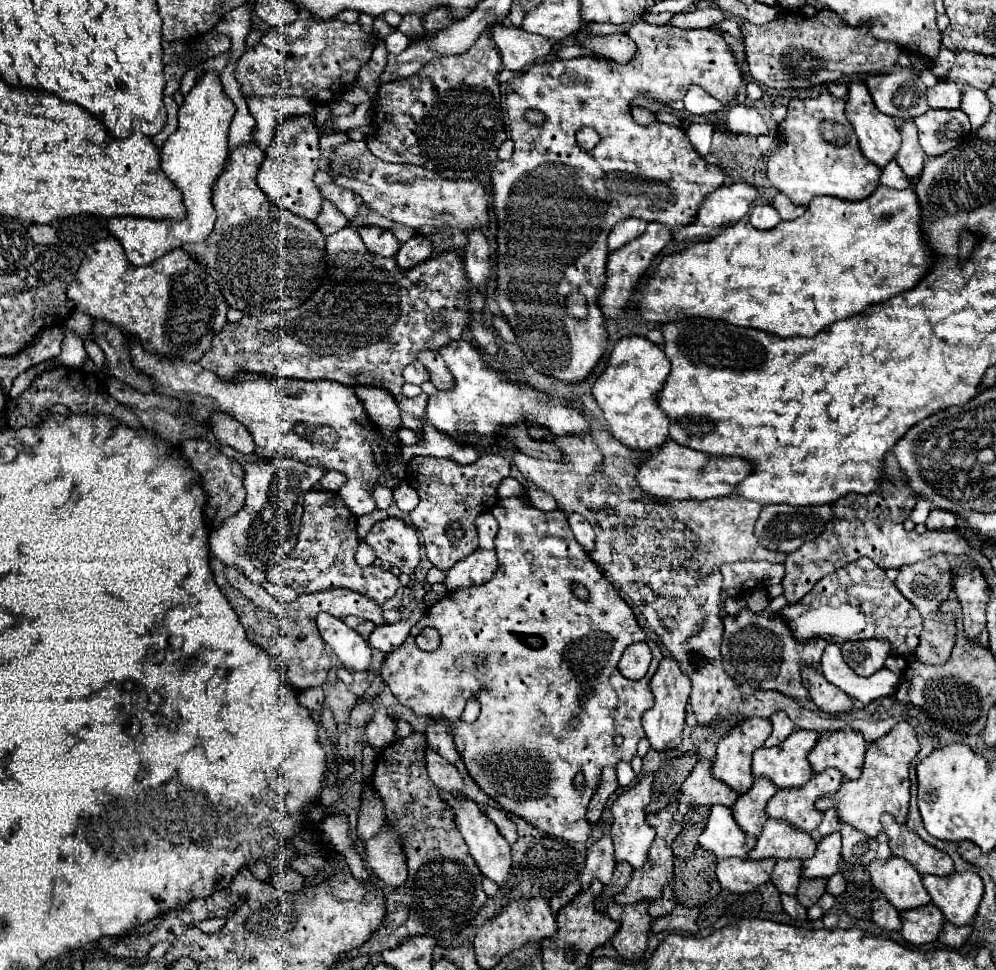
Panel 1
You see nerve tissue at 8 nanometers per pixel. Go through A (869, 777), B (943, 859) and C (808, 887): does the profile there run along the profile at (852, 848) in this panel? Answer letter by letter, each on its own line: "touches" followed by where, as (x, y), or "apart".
A: touches (860, 829)
B: touches (888, 840)
C: apart

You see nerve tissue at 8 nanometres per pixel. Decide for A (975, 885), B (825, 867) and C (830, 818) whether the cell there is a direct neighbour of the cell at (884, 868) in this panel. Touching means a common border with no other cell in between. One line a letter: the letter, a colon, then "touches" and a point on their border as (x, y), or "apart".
A: touches (925, 889)
B: apart
C: apart

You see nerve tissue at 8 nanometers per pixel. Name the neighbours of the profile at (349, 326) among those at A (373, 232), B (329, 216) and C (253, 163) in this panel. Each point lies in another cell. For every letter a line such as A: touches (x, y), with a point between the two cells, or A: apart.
A: touches (368, 249)
B: touches (337, 230)
C: touches (308, 295)

